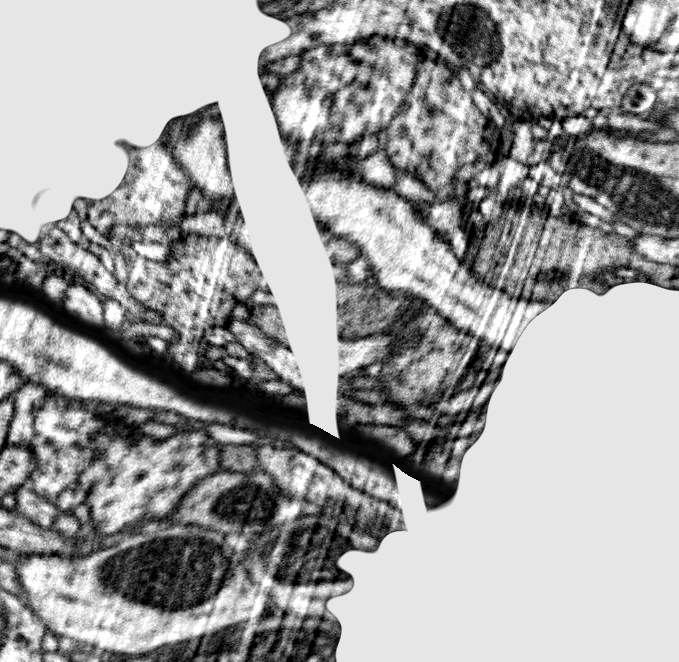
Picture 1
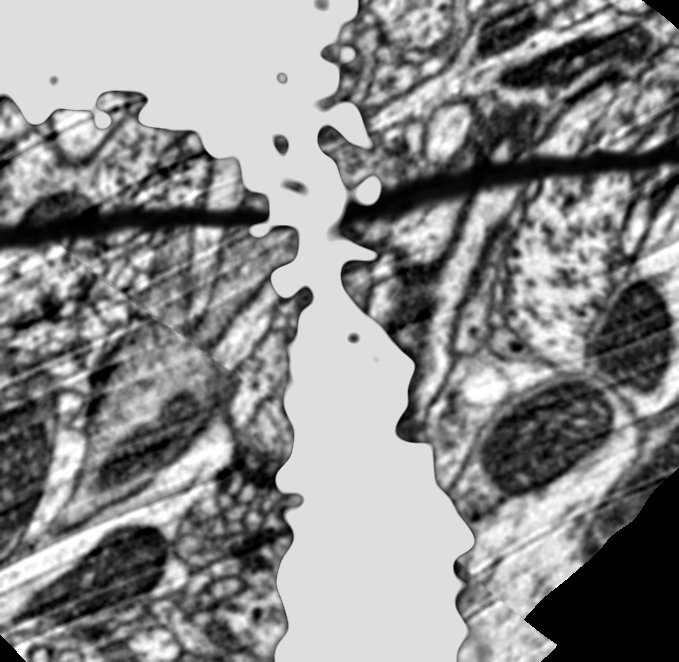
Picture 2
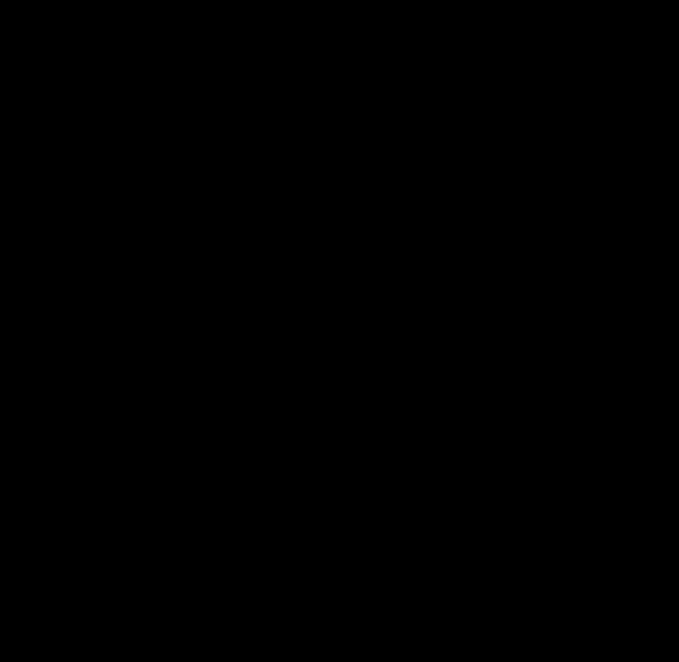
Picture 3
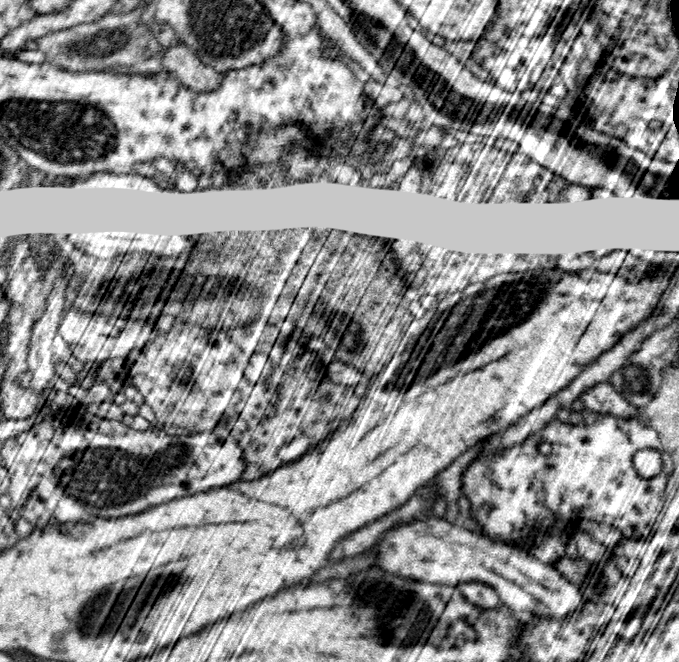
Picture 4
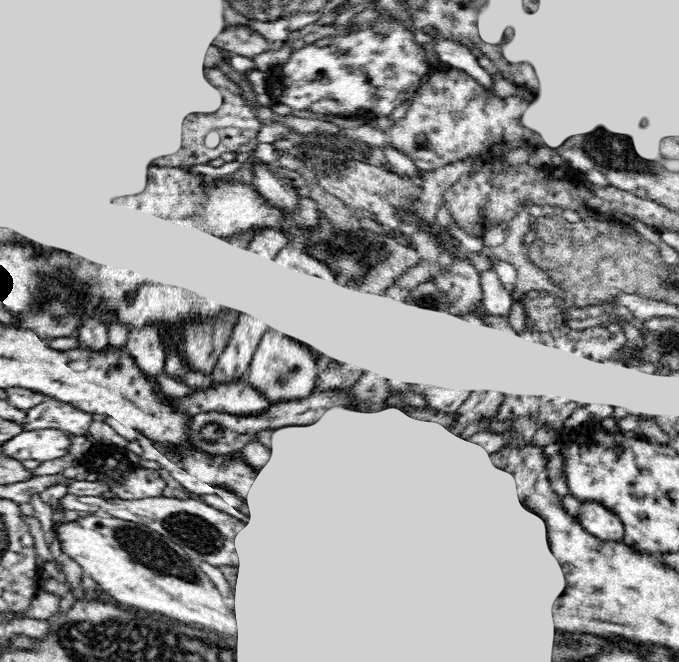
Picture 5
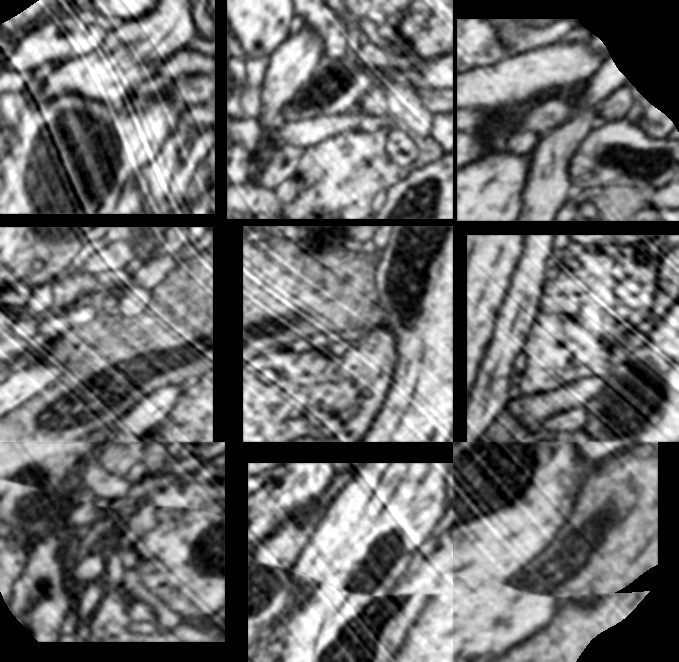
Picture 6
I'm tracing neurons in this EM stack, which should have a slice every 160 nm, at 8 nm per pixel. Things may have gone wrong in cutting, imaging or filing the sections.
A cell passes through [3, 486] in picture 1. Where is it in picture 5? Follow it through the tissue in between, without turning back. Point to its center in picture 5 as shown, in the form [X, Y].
[44, 444]

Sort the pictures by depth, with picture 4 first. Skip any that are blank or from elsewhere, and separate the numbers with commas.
4, 6, 2, 1, 5

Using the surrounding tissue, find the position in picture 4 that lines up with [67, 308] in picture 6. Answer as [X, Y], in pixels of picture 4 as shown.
[173, 133]

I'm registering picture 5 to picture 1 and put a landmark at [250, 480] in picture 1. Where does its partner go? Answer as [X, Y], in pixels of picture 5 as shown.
[199, 515]

